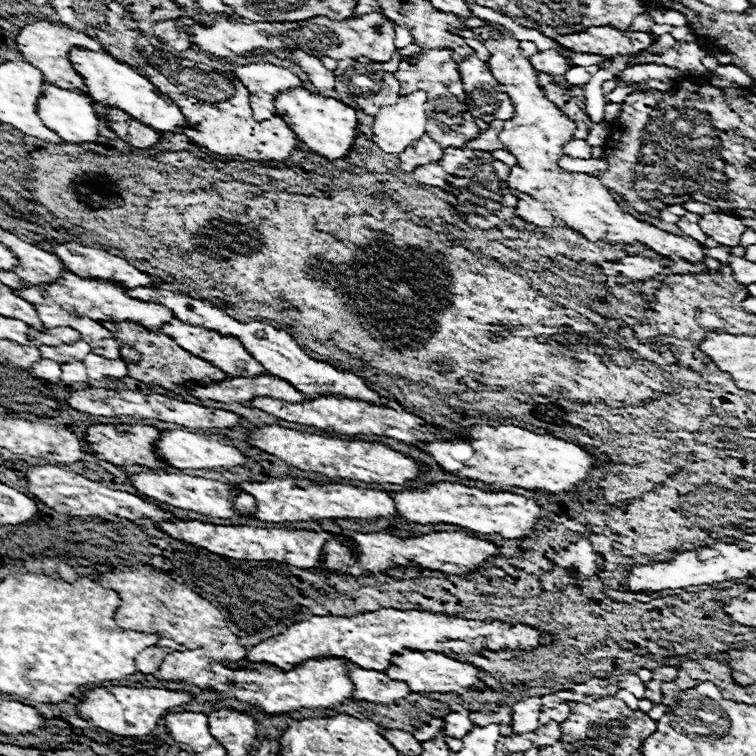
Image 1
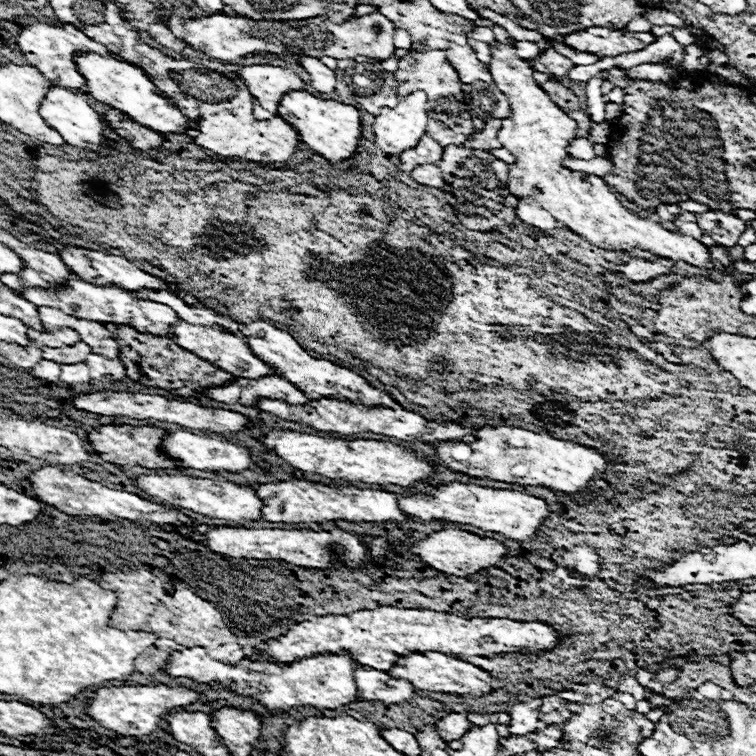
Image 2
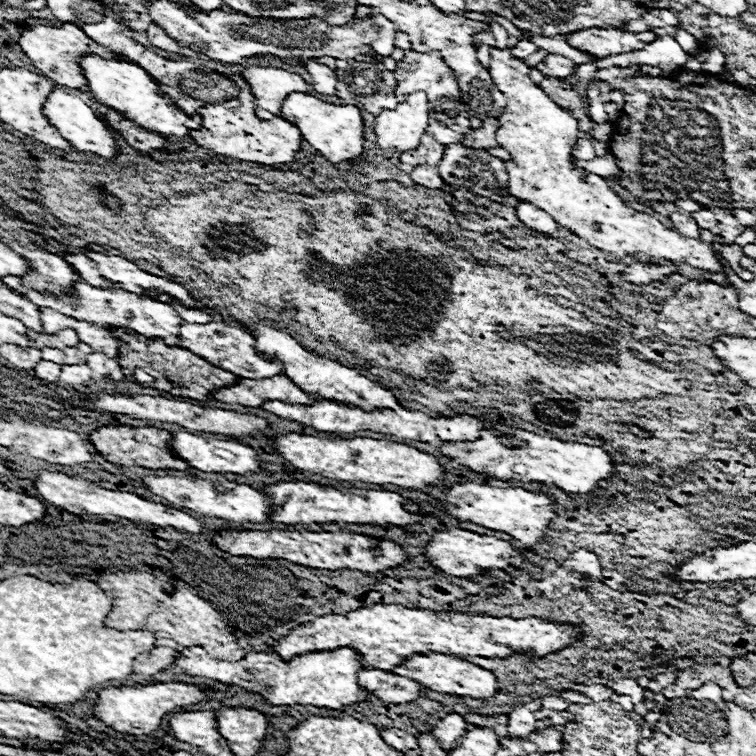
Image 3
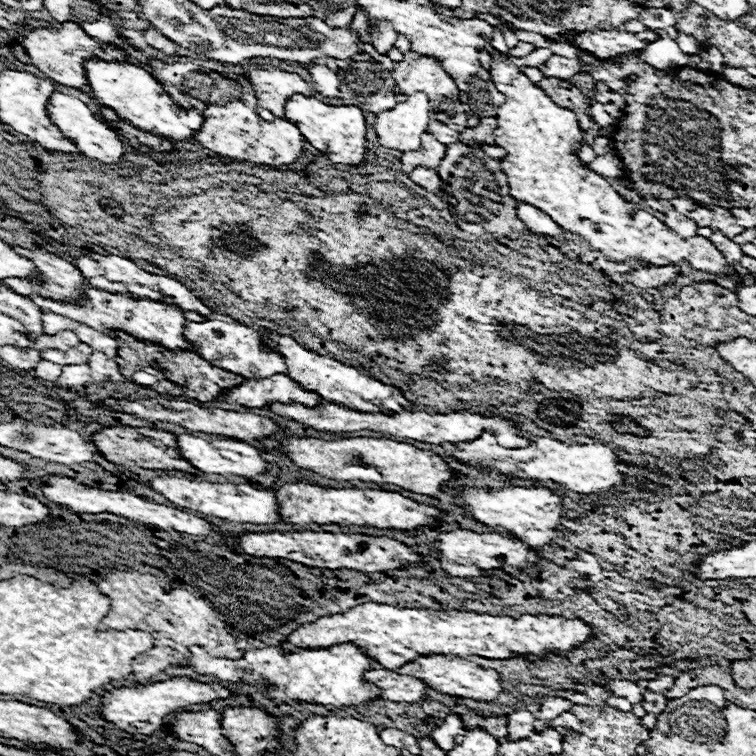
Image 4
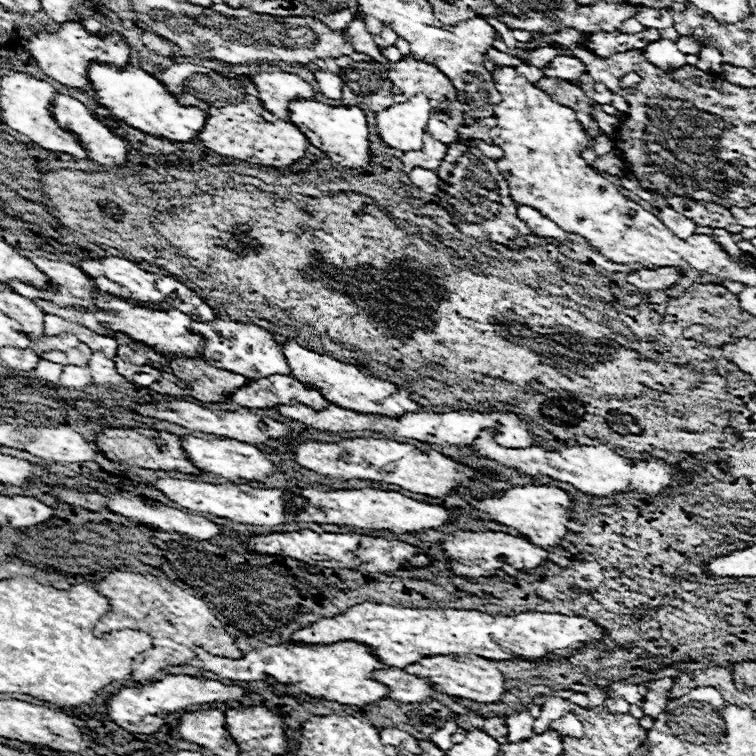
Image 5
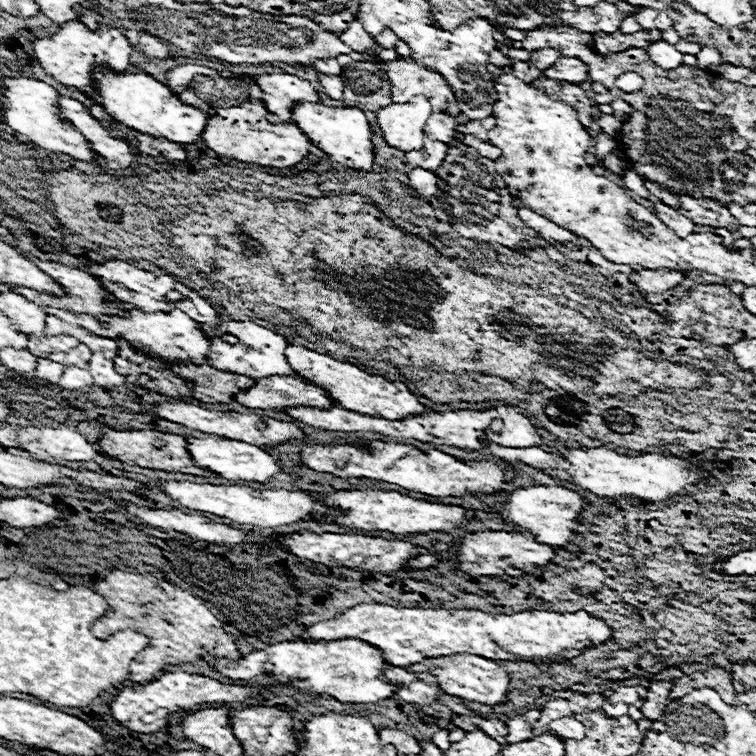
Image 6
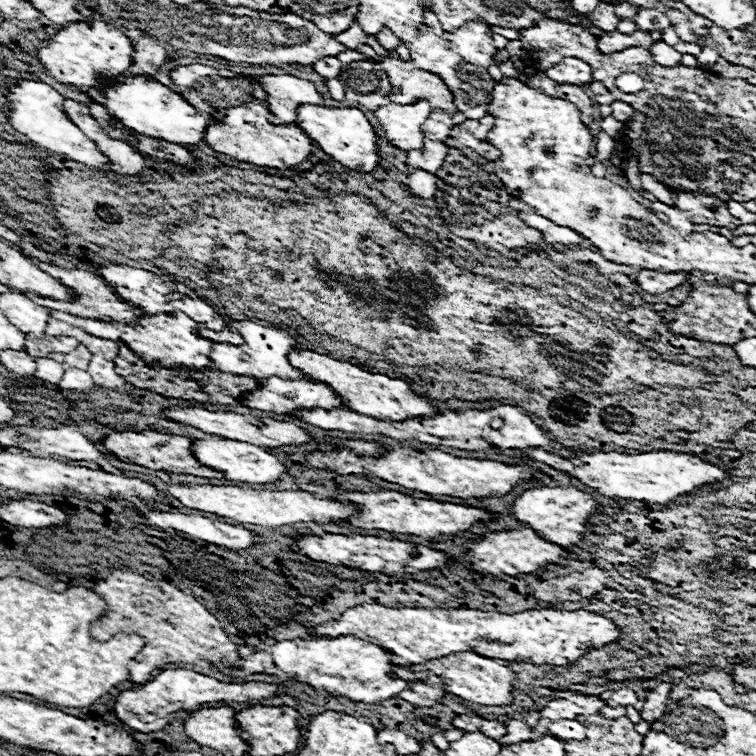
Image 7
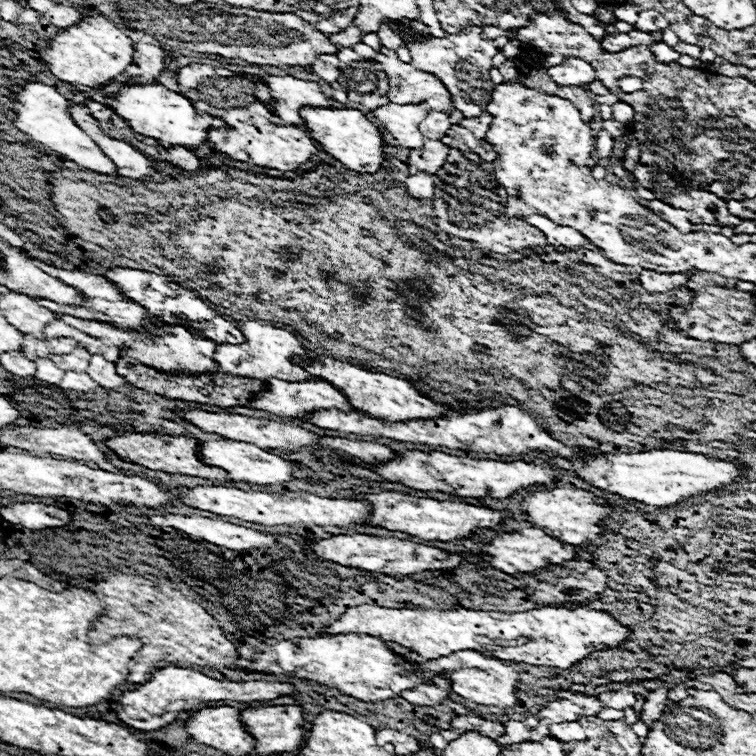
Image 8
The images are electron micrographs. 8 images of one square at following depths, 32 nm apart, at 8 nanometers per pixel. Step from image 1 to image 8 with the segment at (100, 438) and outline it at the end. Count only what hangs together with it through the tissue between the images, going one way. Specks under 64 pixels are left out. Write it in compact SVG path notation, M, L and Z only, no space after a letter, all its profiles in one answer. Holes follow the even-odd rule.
M124 432L124 434L116 434L106 440L106 446L114 454L118 454L118 458L124 462L140 464L144 468L162 470L162 472L170 472L170 474L188 474L188 476L200 476L200 478L208 478L208 480L228 480L228 474L222 468L208 468L206 464L200 462L200 458L196 454L196 444L198 444L198 440L194 440L194 438L164 436L164 434L156 434L156 432L144 432L144 434ZM152 466L162 466L162 468L152 468Z

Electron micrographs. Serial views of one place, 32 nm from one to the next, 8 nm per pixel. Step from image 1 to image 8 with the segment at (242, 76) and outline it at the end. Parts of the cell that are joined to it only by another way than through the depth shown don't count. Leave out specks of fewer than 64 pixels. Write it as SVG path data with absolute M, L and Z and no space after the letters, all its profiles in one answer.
M264 76L262 82L268 86L272 94L272 112L280 116L288 124L302 126L300 108L302 106L318 106L326 108L326 96L320 92L316 82L300 80L294 76Z

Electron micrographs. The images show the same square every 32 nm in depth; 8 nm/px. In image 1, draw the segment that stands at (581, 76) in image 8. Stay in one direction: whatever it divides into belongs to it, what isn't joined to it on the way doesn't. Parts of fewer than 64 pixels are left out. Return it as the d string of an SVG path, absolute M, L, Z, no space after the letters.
M544 50L544 52L536 52L530 56L532 66L538 72L546 72L552 76L562 76L570 66L566 64L566 60L556 52L556 50Z

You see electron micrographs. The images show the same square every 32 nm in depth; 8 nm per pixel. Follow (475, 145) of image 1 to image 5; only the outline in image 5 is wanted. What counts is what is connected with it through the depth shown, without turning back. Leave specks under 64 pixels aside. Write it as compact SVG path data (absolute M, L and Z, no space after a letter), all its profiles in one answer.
M490 116L490 118L482 118L478 120L474 126L464 126L460 130L460 140L462 142L468 142L468 140L482 140L486 144L492 144L492 138L490 138L490 130L496 126L496 118Z

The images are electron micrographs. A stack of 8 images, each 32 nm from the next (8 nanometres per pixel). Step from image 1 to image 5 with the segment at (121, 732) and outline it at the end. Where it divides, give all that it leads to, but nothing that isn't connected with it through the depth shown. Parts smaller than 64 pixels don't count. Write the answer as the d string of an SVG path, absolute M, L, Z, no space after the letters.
M184 674L166 676L160 682L152 682L142 688L120 688L116 694L112 694L106 702L106 714L112 722L116 722L120 728L132 732L132 734L154 734L164 726L164 716L170 712L176 712L180 708L188 708L192 704L208 704L208 702L228 702L228 700L240 700L244 696L242 688L236 686L224 686L216 680L200 680Z

